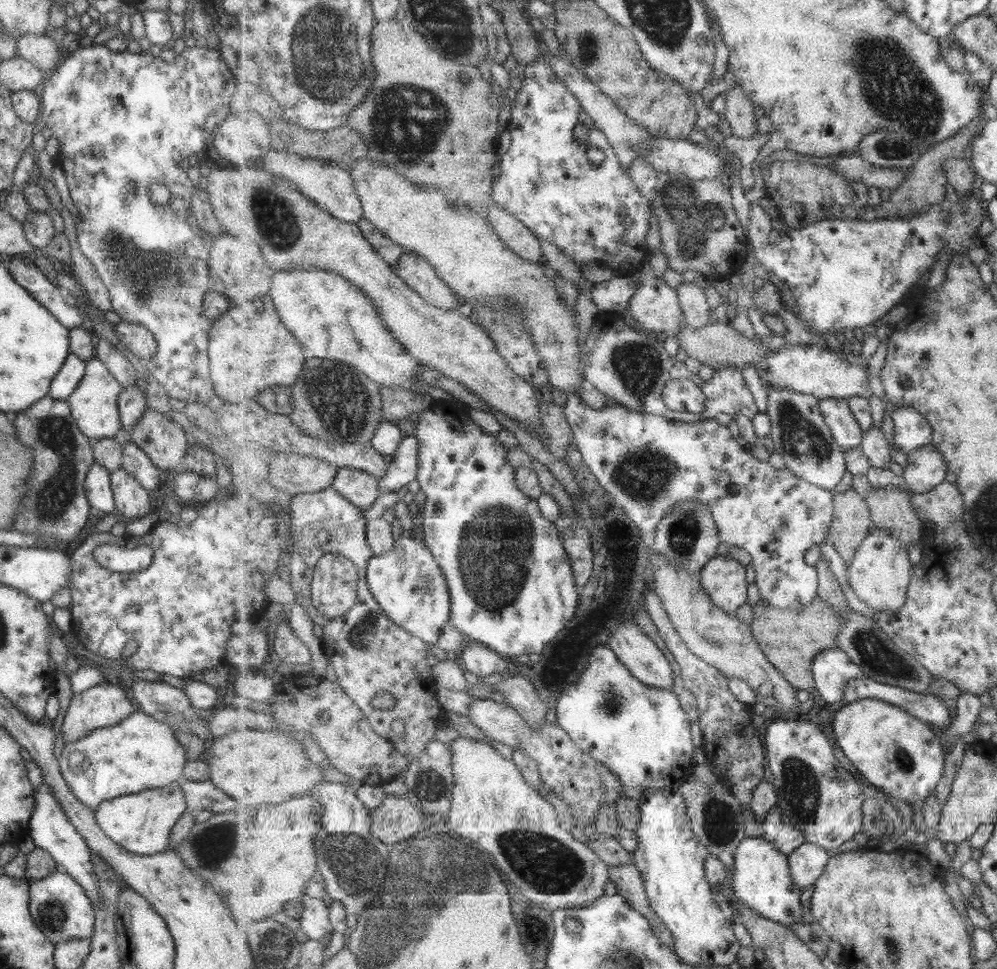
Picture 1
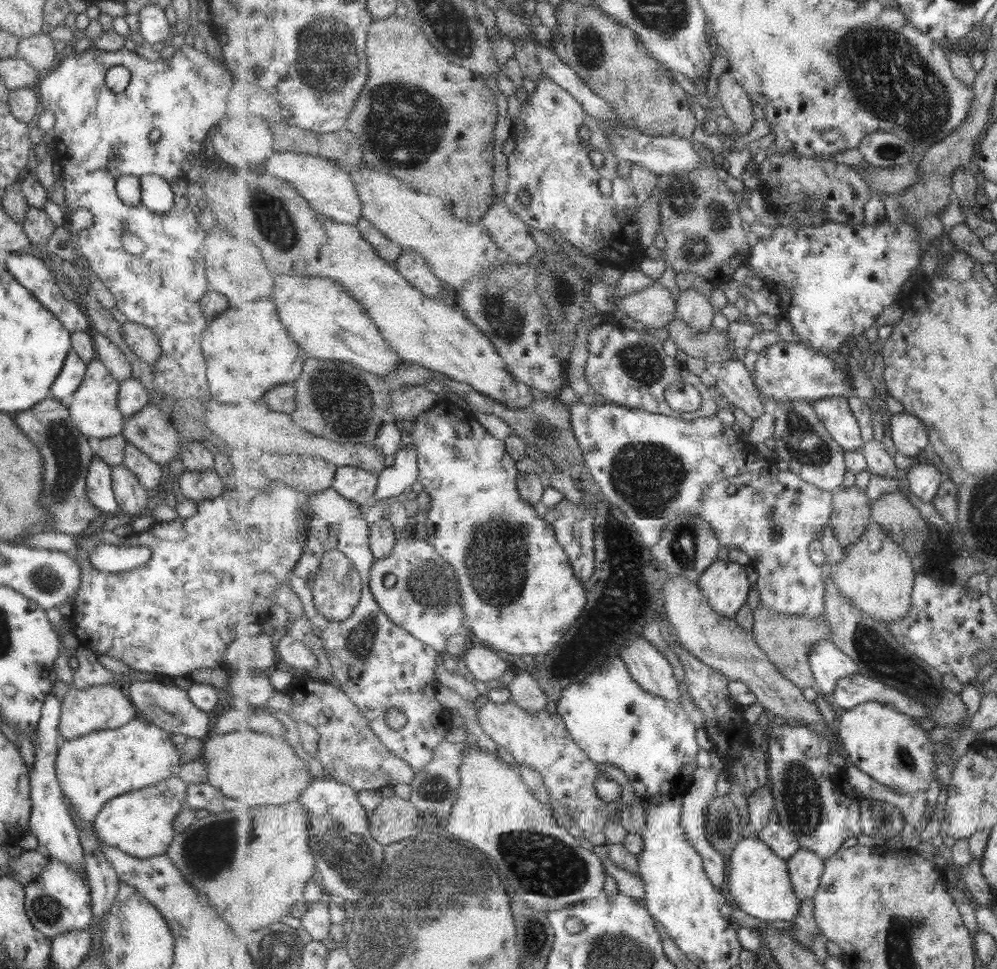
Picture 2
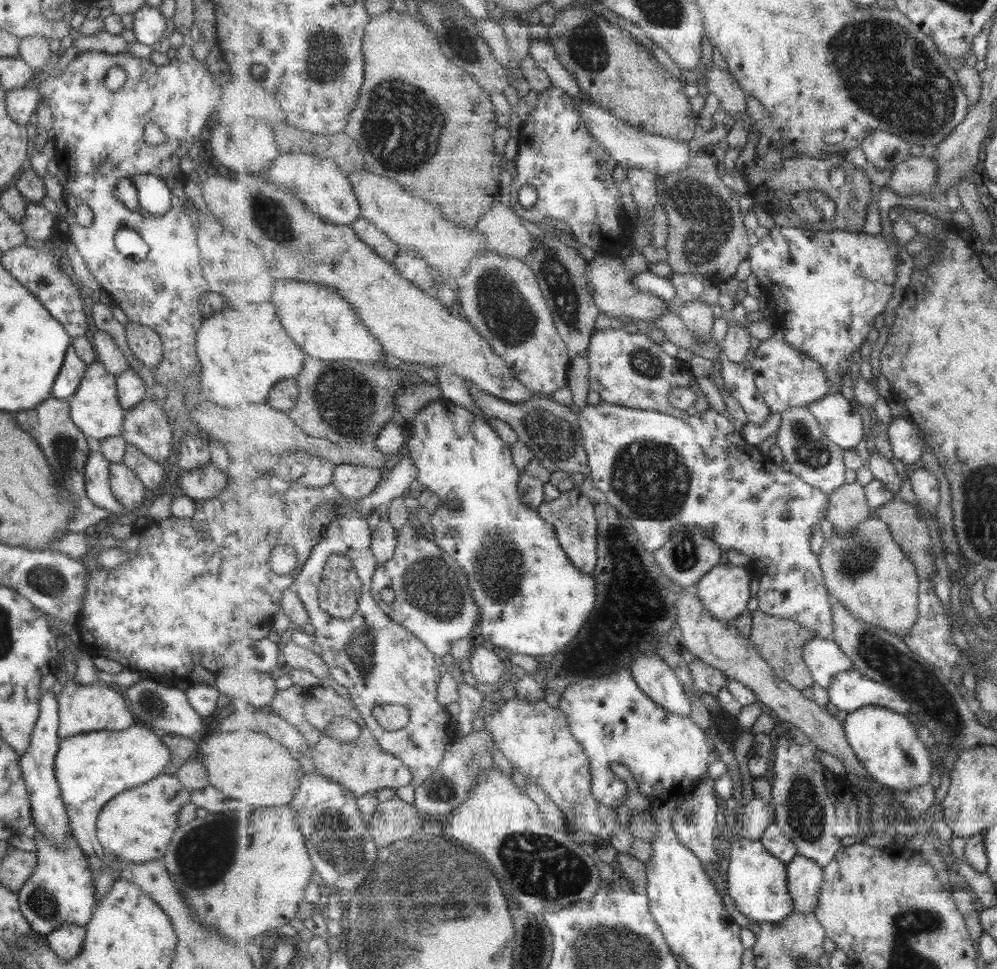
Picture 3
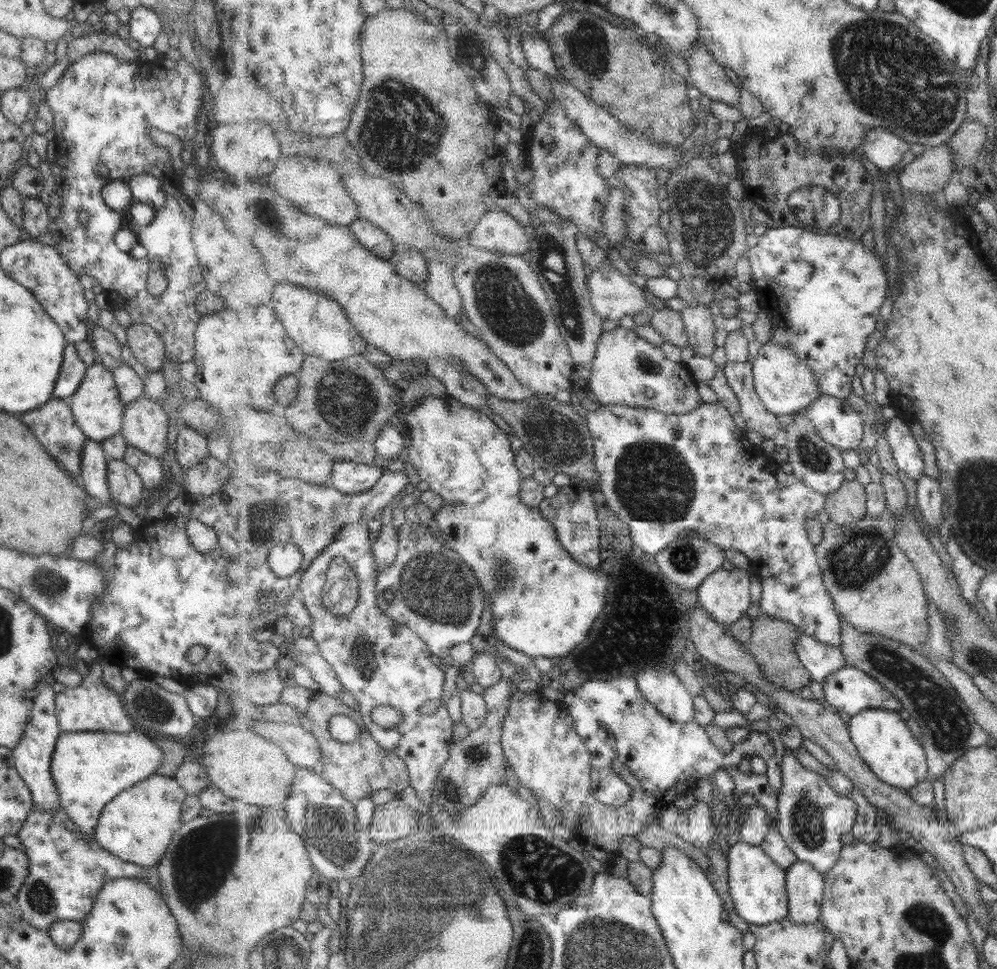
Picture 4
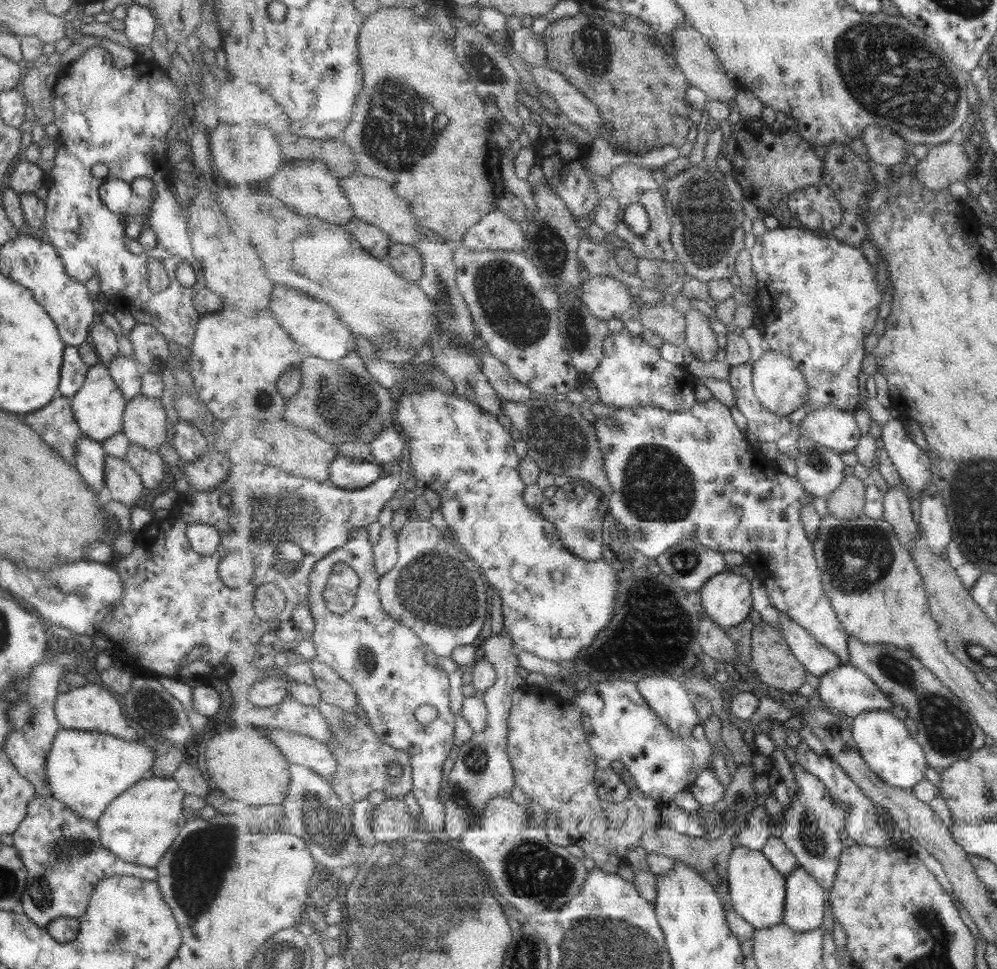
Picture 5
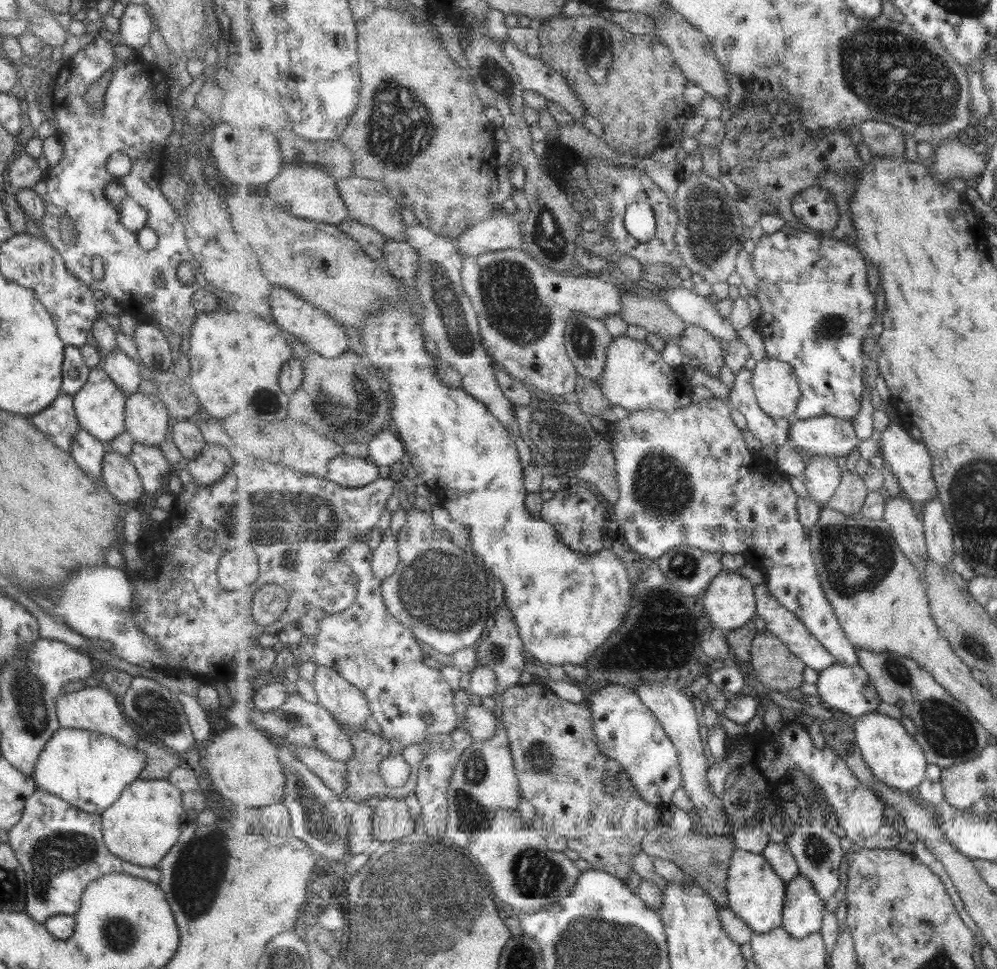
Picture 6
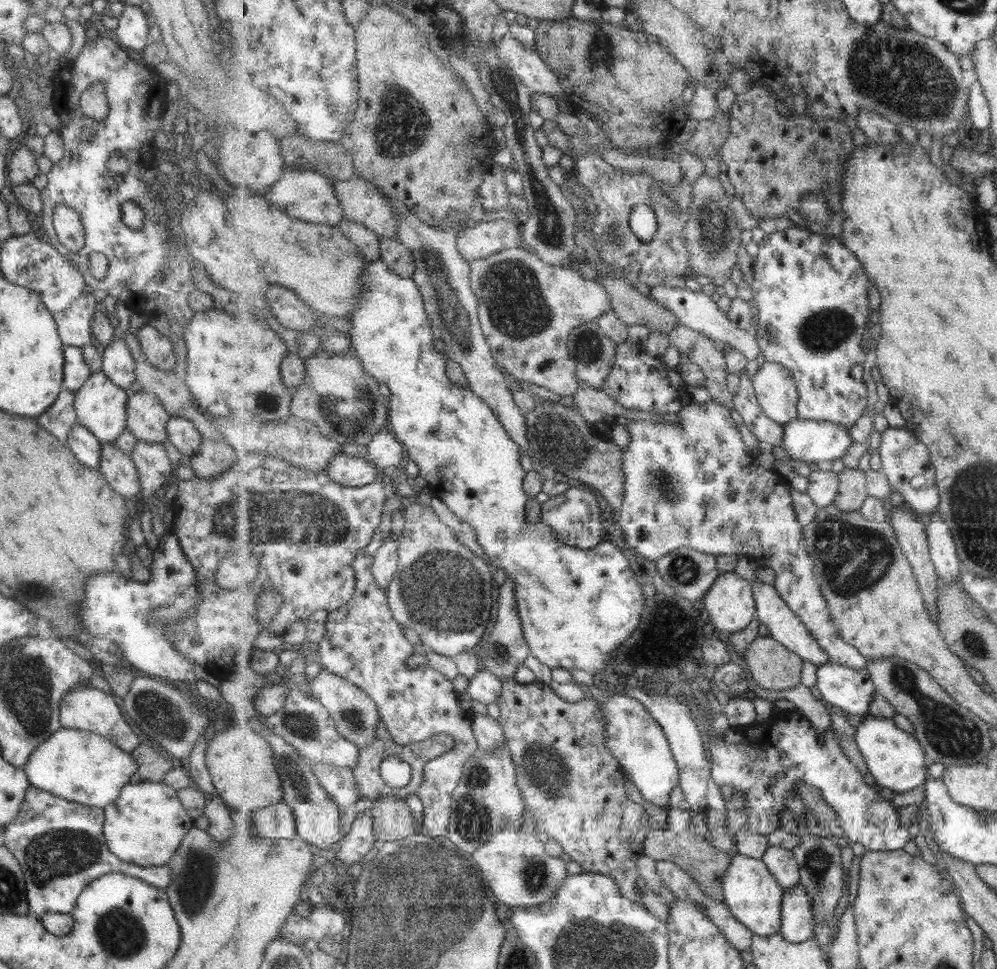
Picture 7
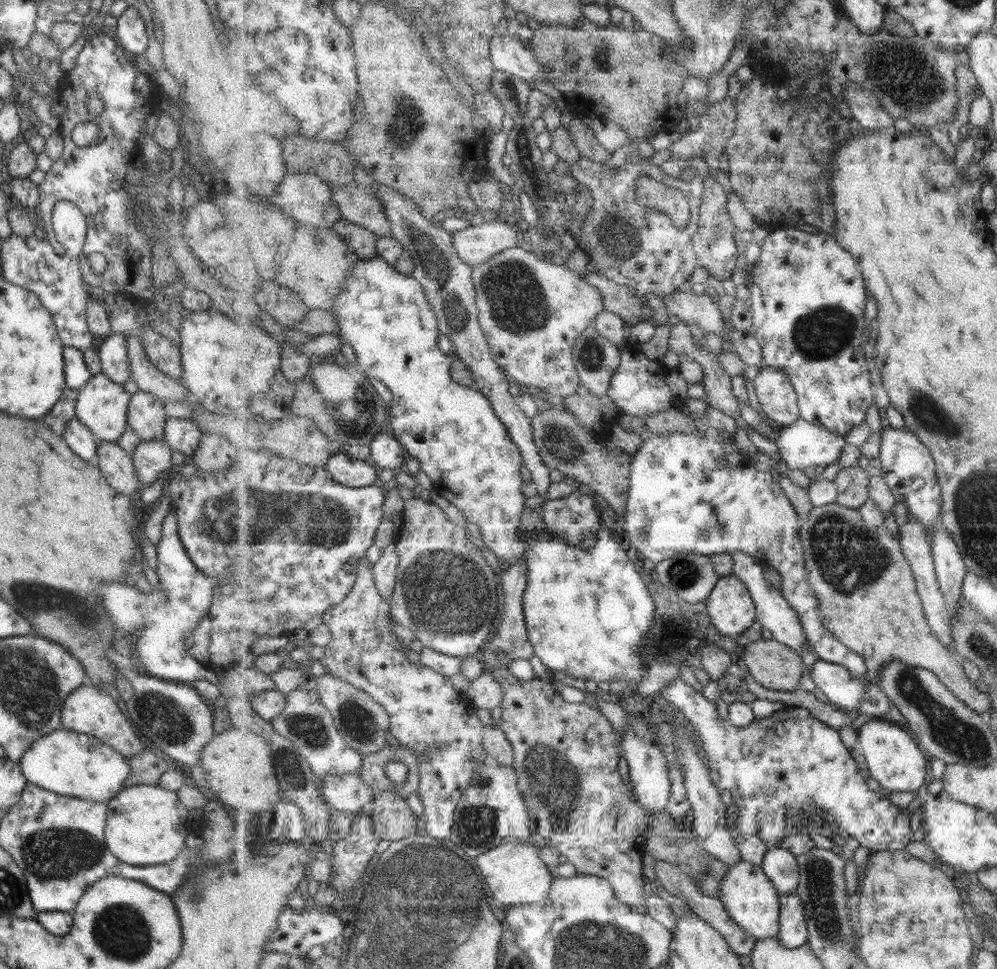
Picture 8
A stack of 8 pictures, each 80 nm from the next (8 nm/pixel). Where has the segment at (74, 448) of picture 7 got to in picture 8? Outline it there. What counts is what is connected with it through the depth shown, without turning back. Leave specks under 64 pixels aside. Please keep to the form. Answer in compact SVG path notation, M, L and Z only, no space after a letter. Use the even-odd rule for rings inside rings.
M72 418L63 429L63 440L81 461L94 463L97 439L76 418Z

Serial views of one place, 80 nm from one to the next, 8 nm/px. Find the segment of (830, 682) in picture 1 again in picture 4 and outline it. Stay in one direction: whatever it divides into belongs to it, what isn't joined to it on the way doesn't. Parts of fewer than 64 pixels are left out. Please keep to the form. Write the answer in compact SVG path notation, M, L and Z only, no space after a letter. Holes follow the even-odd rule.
M800 632L795 648L801 663L811 673L812 681L823 685L831 674L849 666L839 648L825 644L805 632Z

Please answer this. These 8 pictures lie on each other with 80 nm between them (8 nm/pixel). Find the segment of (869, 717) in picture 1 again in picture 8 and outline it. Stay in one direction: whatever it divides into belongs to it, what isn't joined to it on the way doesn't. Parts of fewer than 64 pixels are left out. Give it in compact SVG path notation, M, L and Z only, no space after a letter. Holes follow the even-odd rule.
M864 718L858 725L857 744L862 749L870 776L892 792L917 792L927 782L927 758L907 729L879 718Z

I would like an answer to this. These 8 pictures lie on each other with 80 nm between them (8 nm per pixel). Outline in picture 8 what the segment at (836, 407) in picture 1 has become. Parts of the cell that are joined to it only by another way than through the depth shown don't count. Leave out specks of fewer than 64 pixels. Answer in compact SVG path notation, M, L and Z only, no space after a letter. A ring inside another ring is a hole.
M804 418L784 426L775 443L782 461L790 470L805 470L811 466L820 470L839 461L847 444L843 435Z

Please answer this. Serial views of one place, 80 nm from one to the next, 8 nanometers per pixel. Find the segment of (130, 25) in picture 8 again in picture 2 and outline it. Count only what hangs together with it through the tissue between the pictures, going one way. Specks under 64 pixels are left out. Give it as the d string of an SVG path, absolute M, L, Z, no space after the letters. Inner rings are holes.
M155 3L141 7L138 11L138 33L151 45L155 42L166 43L165 39L173 31L163 12L164 10Z

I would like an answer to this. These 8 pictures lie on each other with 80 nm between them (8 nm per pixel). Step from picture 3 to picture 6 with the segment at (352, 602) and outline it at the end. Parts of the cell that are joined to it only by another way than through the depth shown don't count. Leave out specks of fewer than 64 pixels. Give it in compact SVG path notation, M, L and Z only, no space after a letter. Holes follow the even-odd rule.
M259 458L249 460L249 464L247 460L241 460L241 464L232 464L231 470L212 485L202 487L192 481L182 485L181 491L175 495L174 507L168 512L167 522L159 530L159 538L157 530L153 528L137 542L137 560L145 568L138 573L125 569L132 584L130 619L165 654L167 671L163 672L170 675L205 674L217 680L215 685L225 684L239 669L242 658L255 646L266 640L271 641L285 624L297 623L304 614L313 614L318 609L329 614L348 610L356 602L360 578L352 566L344 561L342 552L357 541L368 539L371 528L375 528L381 520L387 500L394 496L395 486L395 480L388 477L361 488L347 488L327 477L305 474L284 464ZM198 528L216 532L216 539L210 548L203 548L196 543L194 534ZM241 547L252 547L260 558L260 575L249 588L251 596L245 594L247 588L241 588L241 594L233 590L226 591L216 580L216 568L221 555ZM289 553L295 553L296 556L290 559ZM164 562L168 562L176 575L168 582L166 589L160 589L158 571ZM266 584L281 585L288 592L290 600L285 614L271 626L260 625L251 612L253 594Z

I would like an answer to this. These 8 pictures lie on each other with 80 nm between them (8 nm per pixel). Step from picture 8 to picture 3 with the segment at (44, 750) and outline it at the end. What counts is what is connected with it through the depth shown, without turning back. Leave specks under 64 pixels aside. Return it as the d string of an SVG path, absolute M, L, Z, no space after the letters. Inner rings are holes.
M136 722L121 731L95 731L59 740L54 760L54 775L69 819L70 834L92 872L95 903L110 891L117 879L108 871L108 855L97 840L96 816L113 796L141 787L141 784L166 772L170 756L170 750L161 742L161 738Z

